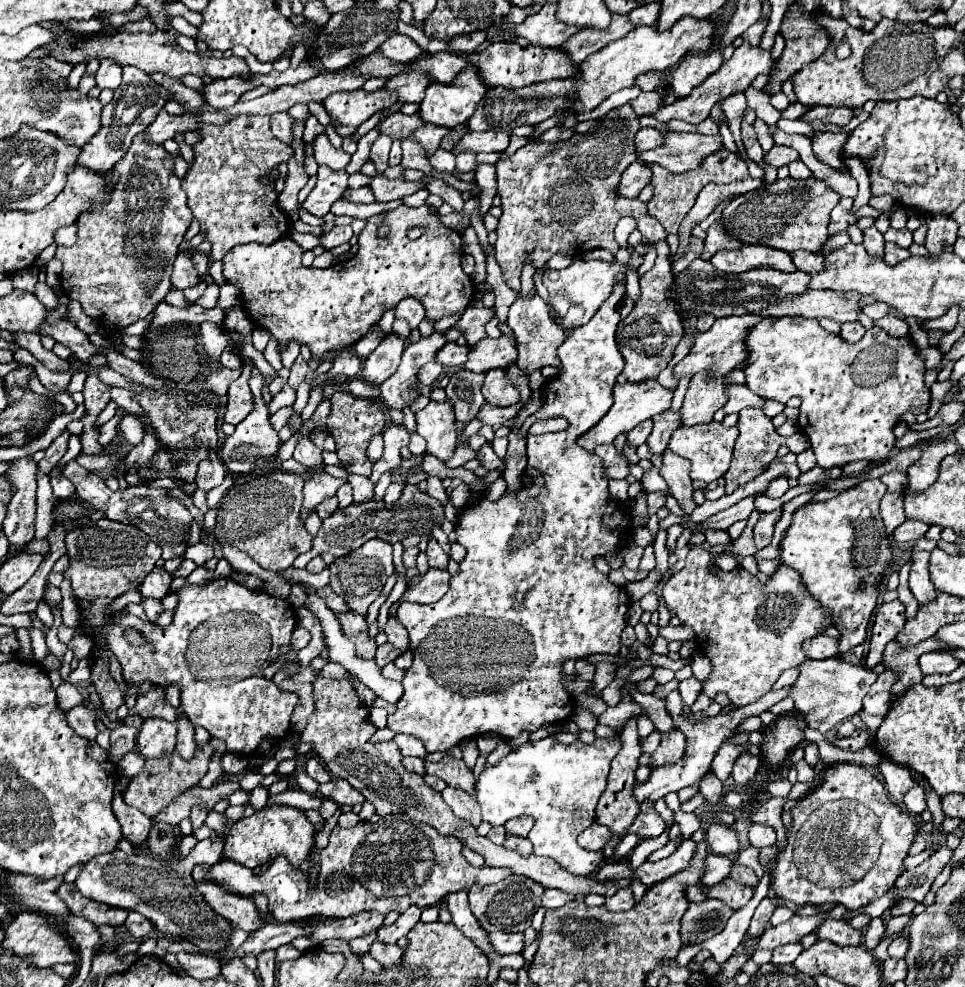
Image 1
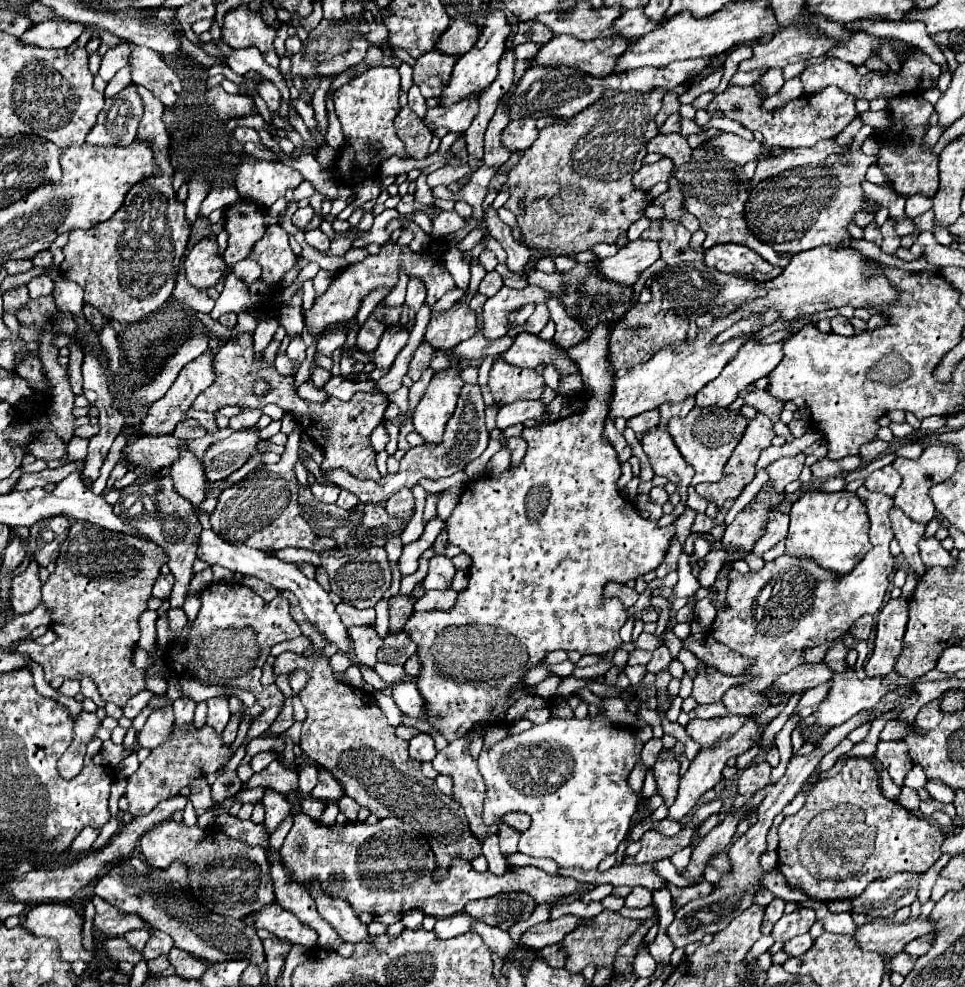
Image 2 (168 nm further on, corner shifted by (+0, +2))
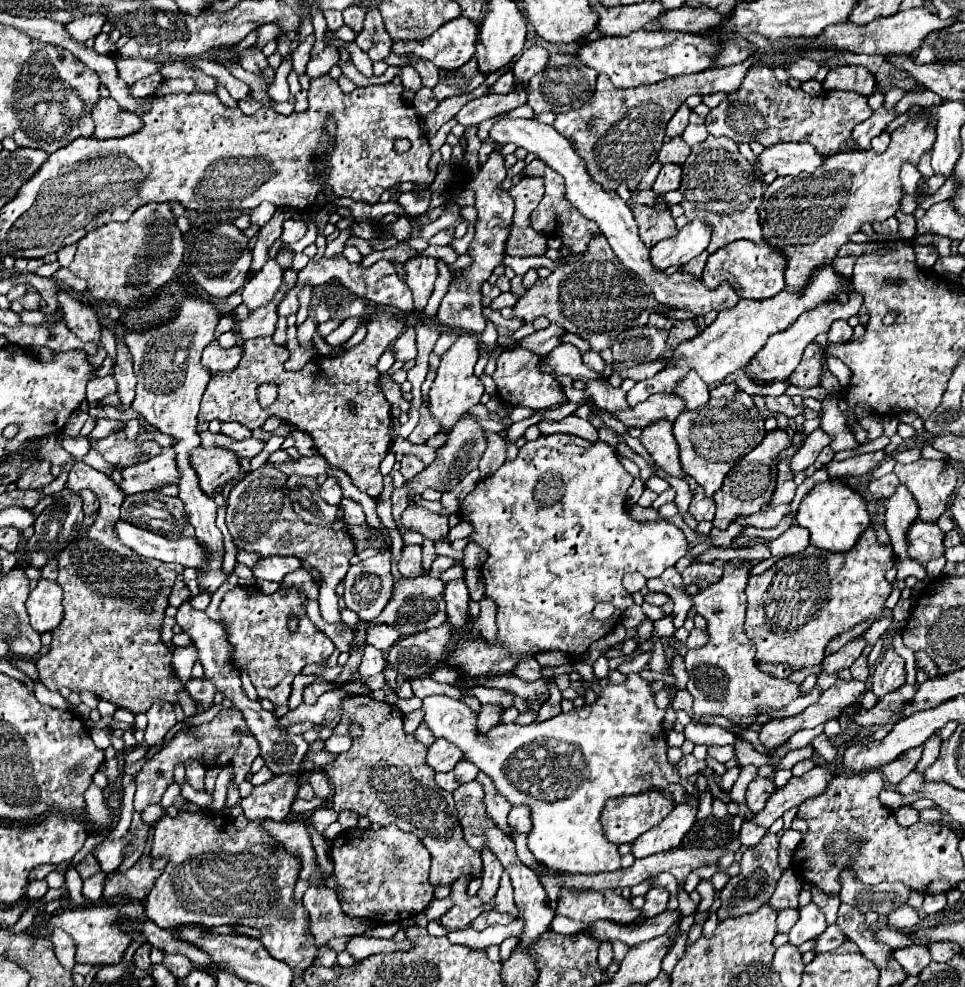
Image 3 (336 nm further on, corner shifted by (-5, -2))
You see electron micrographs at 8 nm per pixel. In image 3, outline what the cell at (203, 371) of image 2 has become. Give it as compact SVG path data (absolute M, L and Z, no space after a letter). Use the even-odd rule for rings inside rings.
M212 341L202 353L202 365L210 367L212 373L216 371L232 371L242 359L242 345L234 345L230 349L220 347L218 341Z

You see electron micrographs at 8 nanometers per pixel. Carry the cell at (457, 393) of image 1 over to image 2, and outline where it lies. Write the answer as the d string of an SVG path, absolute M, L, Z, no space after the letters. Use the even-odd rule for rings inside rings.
M465 383L459 391L459 399L457 399L457 409L453 413L453 417L449 419L447 427L445 427L445 435L443 441L439 445L419 445L419 447L411 447L405 457L401 459L401 467L395 475L385 475L379 481L361 481L355 479L353 475L349 475L343 469L333 469L327 471L327 479L335 485L339 485L341 489L351 491L353 495L359 497L361 503L385 503L395 491L403 489L403 487L413 487L417 485L417 481L421 477L427 479L439 479L439 477L449 477L453 473L457 473L459 469L465 469L465 465L473 459L477 459L489 441L489 433L485 429L485 405L483 405L483 395L481 395L481 387L479 385L471 385Z

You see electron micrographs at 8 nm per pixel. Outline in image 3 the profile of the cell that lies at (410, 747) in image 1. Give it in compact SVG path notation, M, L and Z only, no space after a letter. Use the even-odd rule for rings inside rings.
M436 739L436 743L428 747L426 761L434 771L448 773L456 767L460 759L462 759L462 751L458 747L452 747L452 743L448 743L446 739Z

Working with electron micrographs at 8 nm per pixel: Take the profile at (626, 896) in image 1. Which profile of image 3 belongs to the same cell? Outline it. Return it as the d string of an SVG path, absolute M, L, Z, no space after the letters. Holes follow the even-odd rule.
M652 887L652 889L646 893L646 903L644 903L644 907L642 907L644 915L656 917L656 915L664 913L666 907L668 907L668 897L670 897L670 893L668 893L664 887Z

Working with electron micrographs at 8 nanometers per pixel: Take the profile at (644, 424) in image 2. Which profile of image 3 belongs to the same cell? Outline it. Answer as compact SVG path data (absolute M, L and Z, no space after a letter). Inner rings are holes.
M672 393L672 395L652 395L652 399L646 399L636 407L628 407L612 415L626 427L644 429L648 423L658 419L674 421L682 411L684 411L684 401L676 393Z

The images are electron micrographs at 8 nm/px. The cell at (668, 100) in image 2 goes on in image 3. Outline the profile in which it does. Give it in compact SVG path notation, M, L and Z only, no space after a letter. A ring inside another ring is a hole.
M682 105L682 107L674 113L674 117L670 119L670 123L668 123L668 127L666 127L666 135L668 135L668 137L678 137L678 135L682 135L684 129L688 127L688 115L690 115L690 113L692 113L690 107L688 107L688 105Z

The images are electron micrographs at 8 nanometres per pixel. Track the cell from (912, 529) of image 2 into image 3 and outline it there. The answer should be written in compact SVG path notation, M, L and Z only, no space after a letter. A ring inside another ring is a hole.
M898 485L894 495L884 501L884 509L886 509L884 525L892 537L892 549L896 551L898 559L908 559L904 537L906 537L910 523L918 517L916 501L912 499L912 493L906 487Z

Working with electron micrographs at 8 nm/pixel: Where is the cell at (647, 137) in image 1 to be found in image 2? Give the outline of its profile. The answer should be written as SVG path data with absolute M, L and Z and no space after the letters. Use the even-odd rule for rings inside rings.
M671 133L671 135L655 135L651 141L647 141L647 151L649 153L661 153L665 157L669 157L675 167L681 167L683 163L687 163L691 159L691 147L687 143L687 139L679 133Z

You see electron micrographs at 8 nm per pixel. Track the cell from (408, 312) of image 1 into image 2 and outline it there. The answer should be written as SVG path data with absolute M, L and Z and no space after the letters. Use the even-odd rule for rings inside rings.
M411 279L411 281L409 281L405 303L407 303L413 311L419 311L419 307L425 303L425 285L423 285L419 279Z

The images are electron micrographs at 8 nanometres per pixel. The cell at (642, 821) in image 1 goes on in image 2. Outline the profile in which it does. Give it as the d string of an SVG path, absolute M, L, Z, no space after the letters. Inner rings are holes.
M673 759L667 761L657 761L653 765L653 773L655 773L655 781L657 781L657 793L663 797L665 805L671 807L671 803L675 801L675 791L679 785L679 763Z

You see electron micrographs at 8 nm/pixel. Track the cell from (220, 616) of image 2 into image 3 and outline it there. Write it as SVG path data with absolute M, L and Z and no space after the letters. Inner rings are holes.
M234 587L224 595L220 603L220 613L228 621L226 633L230 645L234 647L236 667L248 669L258 697L270 699L274 705L288 703L292 681L296 677L290 667L302 669L308 663L322 663L334 651L334 643L308 619L304 601L306 593L296 587L278 589L272 595L264 595L258 587ZM290 613L300 619L300 627L296 633L288 631Z

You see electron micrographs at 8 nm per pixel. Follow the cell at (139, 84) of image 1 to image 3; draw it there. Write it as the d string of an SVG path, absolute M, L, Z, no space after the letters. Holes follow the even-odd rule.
M112 97L100 99L92 109L92 119L96 123L94 137L116 139L136 133L142 127L142 119L136 113L124 111Z

